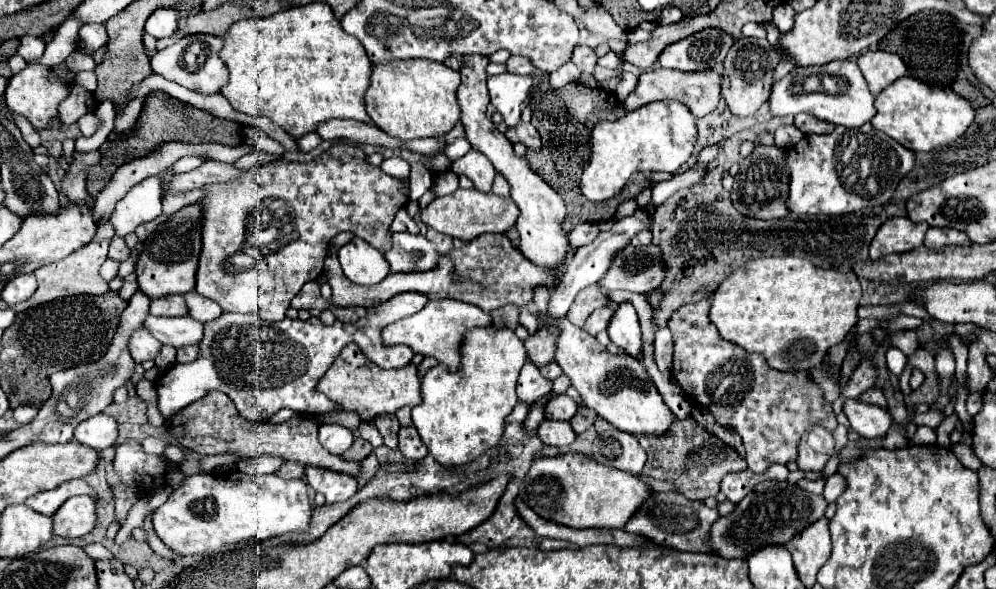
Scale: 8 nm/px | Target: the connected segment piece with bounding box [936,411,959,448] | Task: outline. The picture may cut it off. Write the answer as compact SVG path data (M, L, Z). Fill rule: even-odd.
M954 411L949 417L944 419L937 428L936 444L942 448L949 448L950 433L954 430L957 421L959 420L958 414Z

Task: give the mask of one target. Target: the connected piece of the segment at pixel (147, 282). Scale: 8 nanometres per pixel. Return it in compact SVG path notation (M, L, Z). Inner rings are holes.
M196 202L172 214L142 244L142 252L136 262L140 290L148 294L148 298L160 298L166 294L186 294L194 290L200 248L202 248L202 208Z

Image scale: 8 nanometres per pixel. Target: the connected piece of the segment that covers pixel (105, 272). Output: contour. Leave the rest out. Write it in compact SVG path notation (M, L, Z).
M106 260L104 264L102 264L102 268L100 268L100 276L106 280L106 282L110 282L112 278L116 278L116 272L118 272L118 262L116 260Z

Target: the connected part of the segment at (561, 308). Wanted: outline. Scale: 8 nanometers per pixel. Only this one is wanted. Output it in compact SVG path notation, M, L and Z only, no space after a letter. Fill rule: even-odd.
M638 206L632 216L626 216L626 218L622 218L622 220L618 220L608 232L600 232L598 238L596 238L592 244L574 250L574 254L568 258L568 266L566 266L566 272L564 272L564 276L562 276L562 284L560 284L560 288L558 288L558 290L552 294L552 298L550 298L548 316L550 316L550 318L566 316L568 308L570 308L572 302L574 302L574 296L576 296L580 290L584 290L586 286L596 284L598 278L602 278L602 276L606 274L606 270L608 270L610 264L612 264L612 258L614 258L616 250L622 250L624 246L628 246L630 240L632 240L640 230L650 230L650 228L652 228L652 214L650 214L646 208Z

